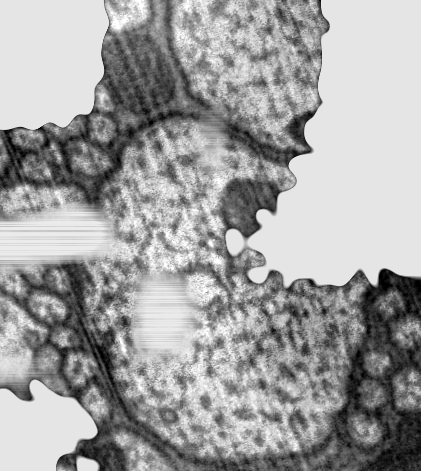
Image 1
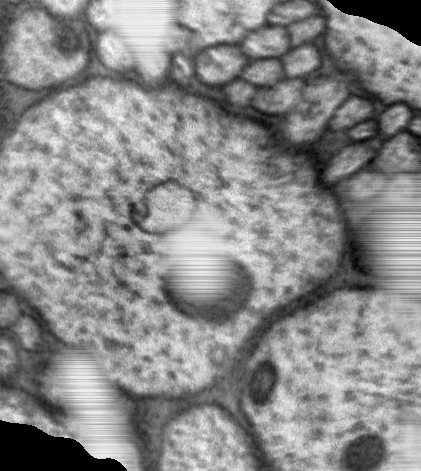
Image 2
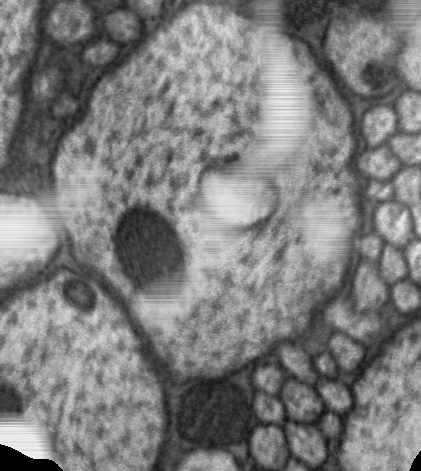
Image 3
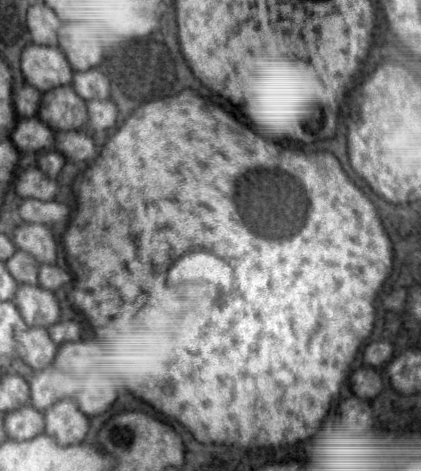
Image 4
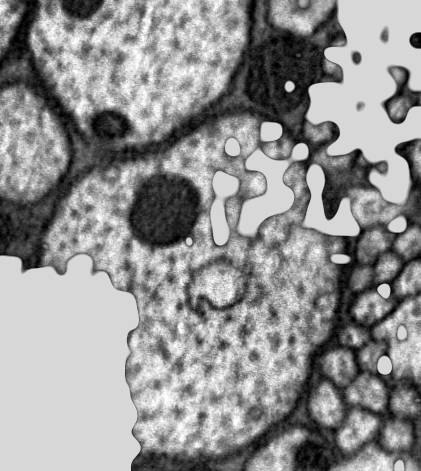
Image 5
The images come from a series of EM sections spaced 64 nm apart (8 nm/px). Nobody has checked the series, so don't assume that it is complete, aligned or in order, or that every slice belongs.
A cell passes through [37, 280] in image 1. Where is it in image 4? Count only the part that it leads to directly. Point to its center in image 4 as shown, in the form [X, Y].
[25, 268]

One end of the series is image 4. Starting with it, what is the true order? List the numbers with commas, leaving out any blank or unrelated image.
4, 3, 2, 5, 1

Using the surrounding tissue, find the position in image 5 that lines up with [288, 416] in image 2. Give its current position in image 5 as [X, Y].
[93, 82]

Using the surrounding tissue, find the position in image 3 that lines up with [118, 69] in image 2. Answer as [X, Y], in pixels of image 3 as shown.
[365, 128]

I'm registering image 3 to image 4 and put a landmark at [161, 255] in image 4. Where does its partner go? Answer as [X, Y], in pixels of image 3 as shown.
[265, 235]

